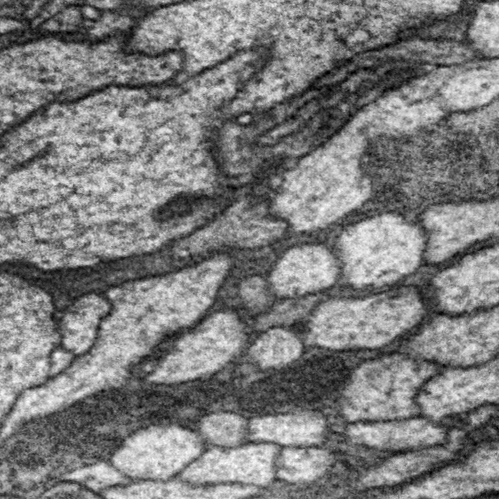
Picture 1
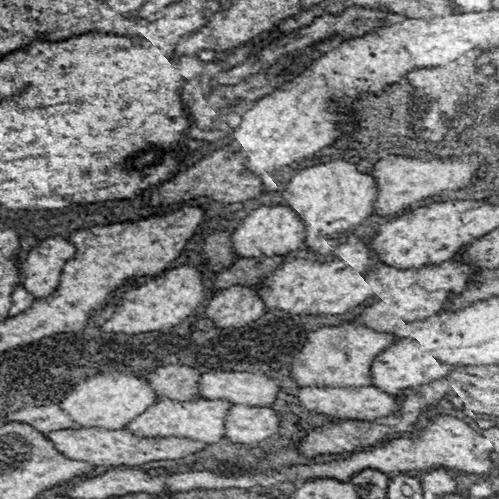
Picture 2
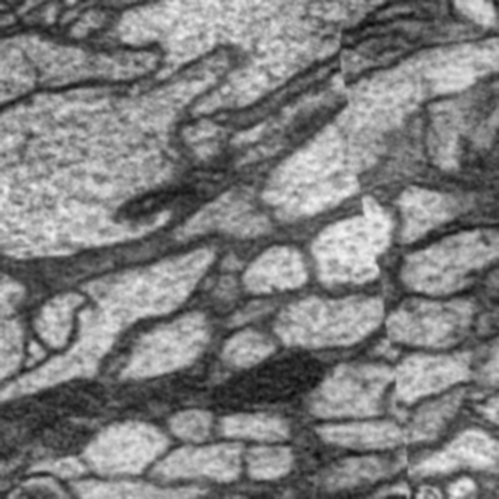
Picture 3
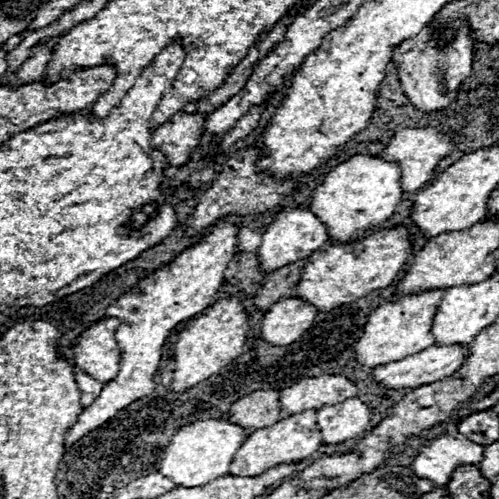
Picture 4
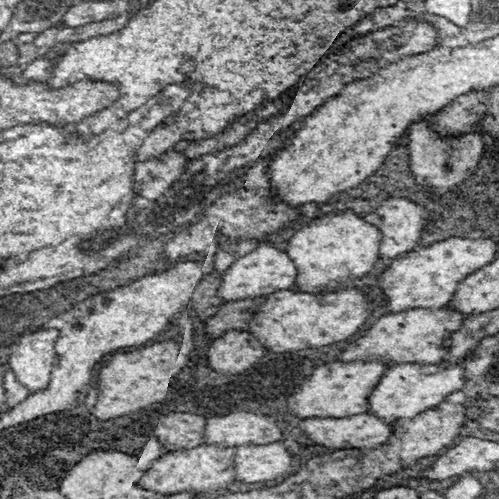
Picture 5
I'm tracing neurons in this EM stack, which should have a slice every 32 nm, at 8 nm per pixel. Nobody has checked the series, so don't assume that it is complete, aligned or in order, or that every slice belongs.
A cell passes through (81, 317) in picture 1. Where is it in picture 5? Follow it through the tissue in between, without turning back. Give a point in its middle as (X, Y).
(32, 361)

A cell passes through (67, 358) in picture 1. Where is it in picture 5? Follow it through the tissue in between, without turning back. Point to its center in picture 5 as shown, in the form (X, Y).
(15, 393)

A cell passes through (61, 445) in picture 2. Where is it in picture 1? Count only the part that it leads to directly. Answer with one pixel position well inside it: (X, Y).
(155, 498)

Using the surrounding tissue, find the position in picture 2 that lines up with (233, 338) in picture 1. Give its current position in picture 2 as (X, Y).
(196, 293)

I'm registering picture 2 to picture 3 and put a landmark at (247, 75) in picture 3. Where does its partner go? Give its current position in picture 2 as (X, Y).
(230, 17)

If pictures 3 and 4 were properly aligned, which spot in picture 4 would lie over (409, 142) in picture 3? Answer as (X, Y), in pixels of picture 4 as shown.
(388, 89)

